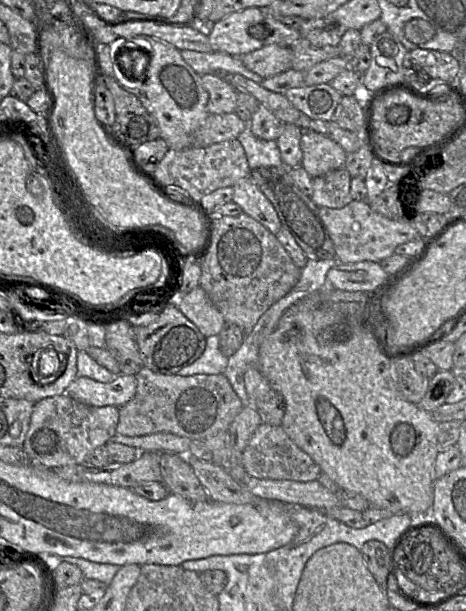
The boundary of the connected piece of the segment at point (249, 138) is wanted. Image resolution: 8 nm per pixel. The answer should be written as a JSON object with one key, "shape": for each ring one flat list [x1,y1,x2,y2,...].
{"shape":[[249,124,236,138,243,146,250,169,282,165,280,150,276,140,263,140,256,137]]}

